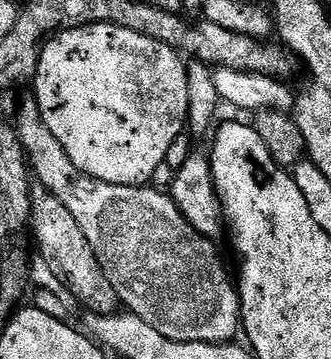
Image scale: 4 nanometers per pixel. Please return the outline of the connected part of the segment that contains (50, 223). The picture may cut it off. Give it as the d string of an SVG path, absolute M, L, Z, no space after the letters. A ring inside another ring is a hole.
M35 184L30 193L30 215L32 235L34 233L38 243L38 255L68 287L68 293L73 298L75 296L93 316L117 312L120 302L115 288L104 275L96 253L77 220L73 218L72 211L42 185Z

